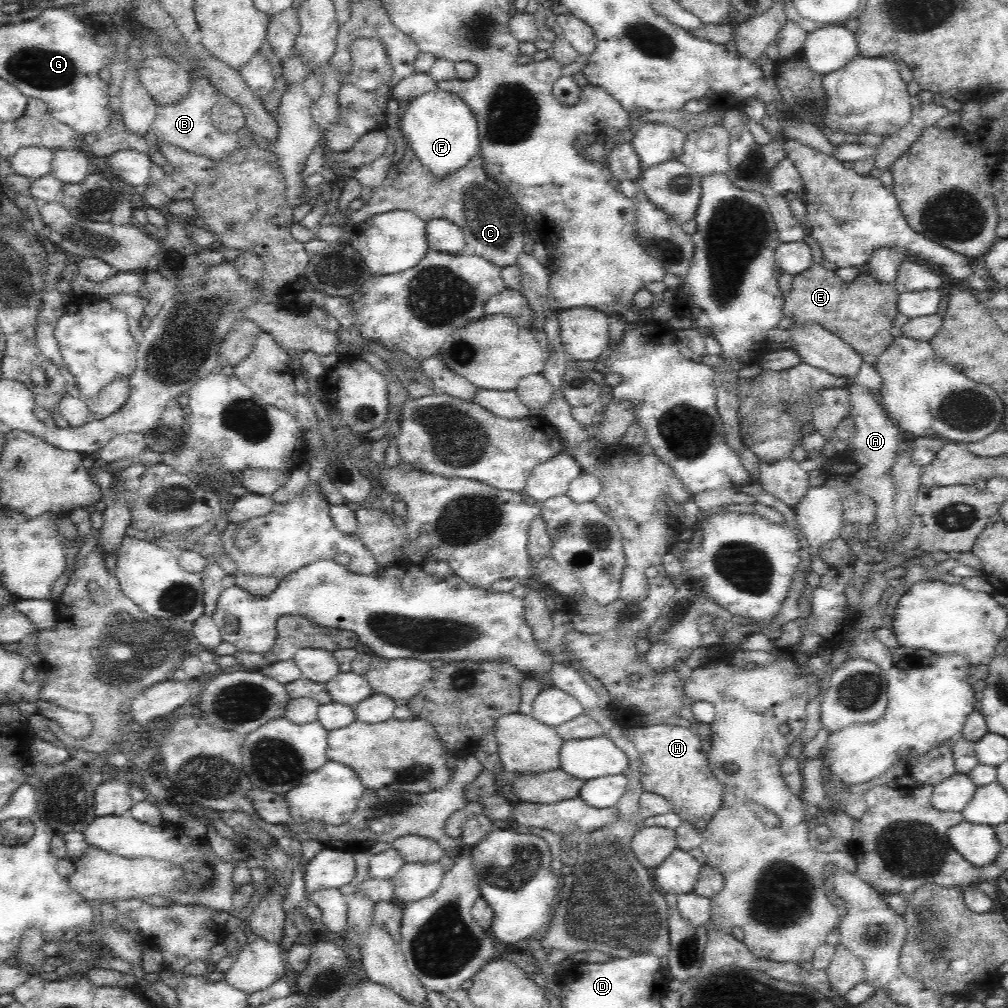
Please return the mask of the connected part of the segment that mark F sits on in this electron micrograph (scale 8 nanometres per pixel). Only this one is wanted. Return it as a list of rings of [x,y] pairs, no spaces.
[[[435,88],[417,96],[403,104],[400,125],[404,138],[417,158],[436,178],[460,170],[473,156],[481,152],[476,118],[471,108],[457,94]]]

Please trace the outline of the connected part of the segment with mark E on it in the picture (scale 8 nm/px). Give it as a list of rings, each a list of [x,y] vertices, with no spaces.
[[[812,264],[810,268],[804,270],[801,274],[793,276],[792,289],[785,297],[783,306],[784,316],[791,318],[794,323],[813,322],[823,326],[826,330],[837,334],[850,345],[861,357],[863,362],[874,365],[876,358],[892,344],[895,339],[890,333],[892,328],[892,320],[898,314],[899,292],[896,290],[893,282],[880,283],[869,273],[860,274],[854,281],[842,281],[836,272],[826,270],[821,264]]]

